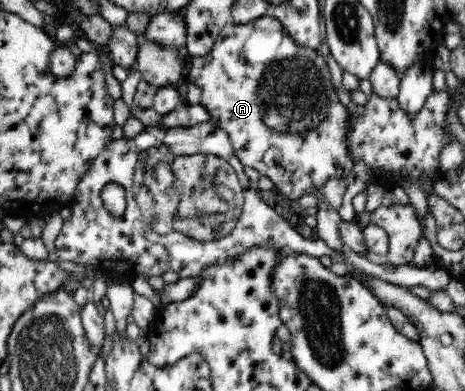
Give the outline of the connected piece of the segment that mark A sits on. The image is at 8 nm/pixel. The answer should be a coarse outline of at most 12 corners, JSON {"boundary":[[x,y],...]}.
{"boundary":[[274,16],[187,78],[243,167],[299,203],[354,167],[332,57]]}

